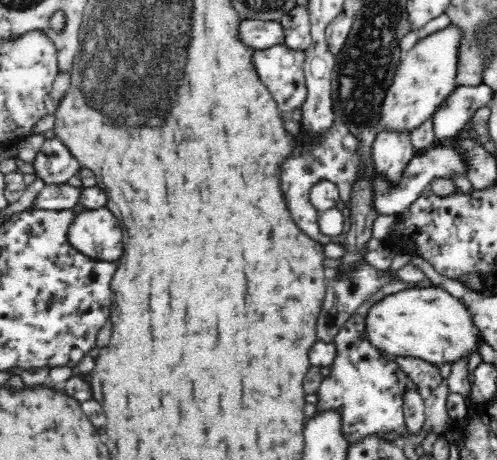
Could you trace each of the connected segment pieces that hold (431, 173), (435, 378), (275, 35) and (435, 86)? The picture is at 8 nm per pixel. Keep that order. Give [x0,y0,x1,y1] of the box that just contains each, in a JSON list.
[[373,145,467,215],[392,356,445,392],[239,19,286,51],[378,25,461,134]]

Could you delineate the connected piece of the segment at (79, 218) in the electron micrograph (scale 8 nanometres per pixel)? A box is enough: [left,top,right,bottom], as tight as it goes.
[66,207,122,263]

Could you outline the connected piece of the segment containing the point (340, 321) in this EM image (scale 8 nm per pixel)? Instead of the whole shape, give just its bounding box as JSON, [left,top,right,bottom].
[316,260,400,343]

